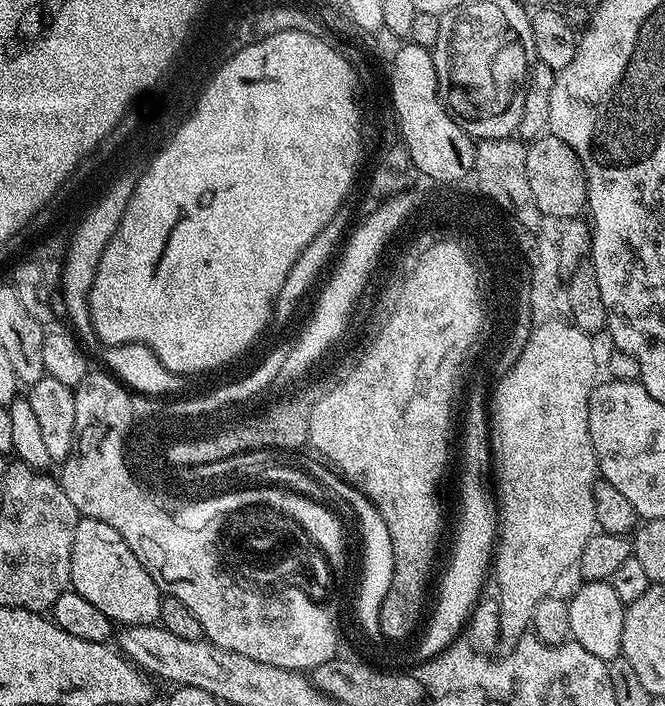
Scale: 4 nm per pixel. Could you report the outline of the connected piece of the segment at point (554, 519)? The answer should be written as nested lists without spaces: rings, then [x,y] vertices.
[[[561,324],[548,325],[540,328],[536,336],[532,336],[532,344],[528,346],[528,351],[524,352],[524,360],[516,366],[516,370],[511,375],[502,377],[496,382],[494,391],[490,396],[490,441],[491,441],[491,463],[494,465],[494,480],[496,476],[496,486],[494,482],[494,496],[498,501],[498,539],[494,549],[494,563],[500,569],[500,588],[503,592],[503,624],[504,639],[514,646],[512,640],[519,642],[529,631],[534,609],[542,598],[553,595],[557,591],[556,583],[575,569],[580,562],[582,549],[586,542],[598,530],[596,522],[596,503],[592,497],[592,486],[598,479],[598,469],[596,467],[596,455],[594,454],[594,442],[590,438],[590,426],[588,425],[588,399],[593,388],[598,383],[596,377],[596,348],[592,345],[593,337],[581,328],[573,325],[566,328]]]

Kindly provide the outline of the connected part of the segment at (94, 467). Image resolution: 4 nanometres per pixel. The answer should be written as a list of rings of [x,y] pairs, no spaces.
[[[89,371],[88,377],[74,389],[76,445],[63,461],[61,468],[64,469],[58,472],[66,498],[74,502],[81,517],[89,516],[106,522],[106,526],[114,526],[150,578],[154,578],[161,593],[183,602],[194,618],[202,622],[203,639],[222,650],[246,654],[246,658],[266,662],[266,666],[305,674],[322,666],[322,662],[337,659],[336,643],[339,640],[341,643],[342,632],[340,628],[332,630],[335,624],[331,623],[329,605],[337,597],[336,584],[328,577],[328,568],[342,564],[346,532],[336,532],[336,524],[332,524],[328,512],[320,512],[320,508],[312,508],[312,504],[304,504],[304,500],[280,496],[280,492],[250,492],[240,497],[212,500],[209,504],[196,504],[196,508],[184,508],[182,522],[168,516],[168,512],[160,512],[148,496],[140,496],[140,488],[132,485],[128,472],[124,472],[124,464],[120,464],[120,432],[124,432],[124,424],[128,424],[128,400],[124,400],[124,385],[107,371],[99,371]]]

